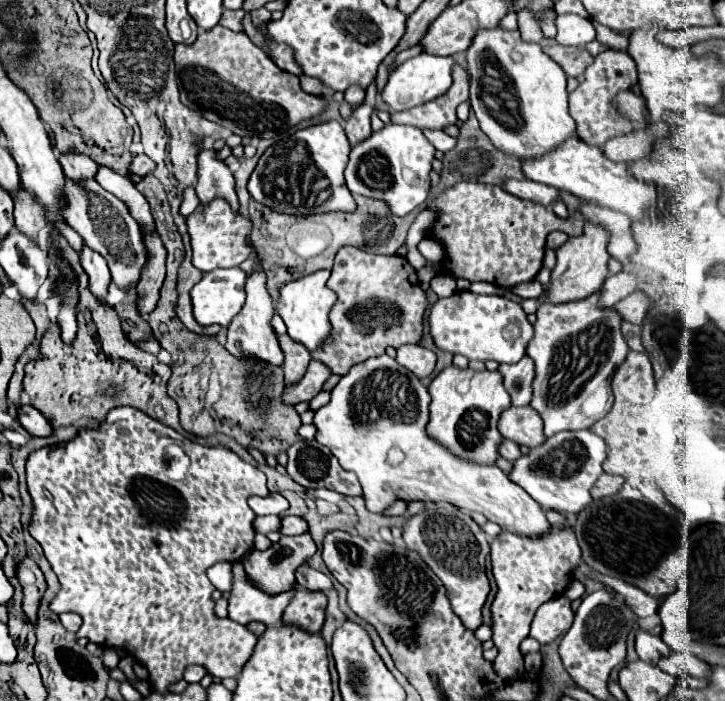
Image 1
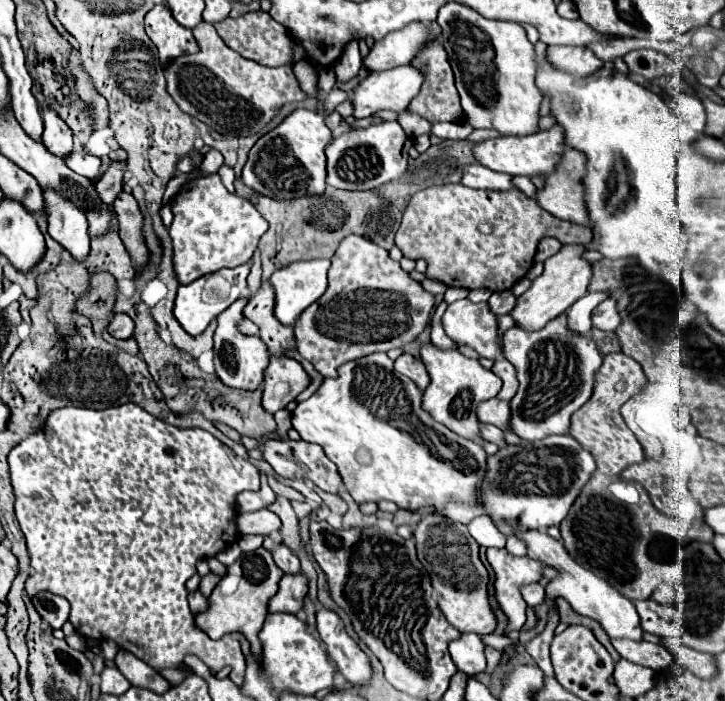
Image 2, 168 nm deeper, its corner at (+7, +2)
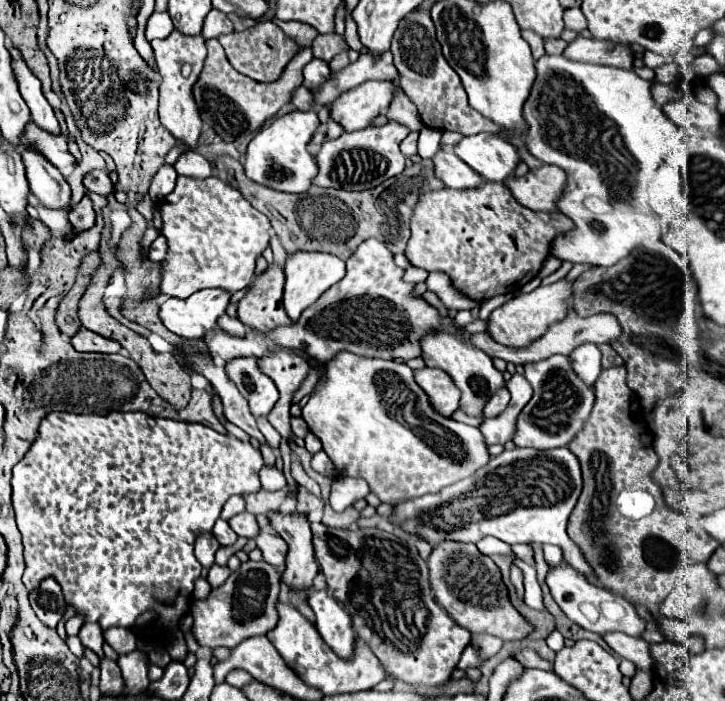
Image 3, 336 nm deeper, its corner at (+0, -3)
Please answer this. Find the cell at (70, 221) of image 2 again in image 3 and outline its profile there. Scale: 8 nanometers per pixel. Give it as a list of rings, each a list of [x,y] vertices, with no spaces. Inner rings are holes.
[[[22,151],[22,153],[24,153],[26,177],[38,203],[48,209],[66,207],[70,201],[70,191],[62,173],[56,171],[56,167],[52,167],[52,163],[48,163],[42,155],[36,155],[36,151]]]

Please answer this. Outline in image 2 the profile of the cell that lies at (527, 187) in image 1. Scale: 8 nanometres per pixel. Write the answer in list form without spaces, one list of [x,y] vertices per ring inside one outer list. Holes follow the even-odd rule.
[[[473,164],[473,166],[465,166],[465,174],[463,174],[463,184],[469,188],[483,188],[483,190],[513,190],[513,176],[509,174],[501,174],[501,172],[493,172],[485,166]]]

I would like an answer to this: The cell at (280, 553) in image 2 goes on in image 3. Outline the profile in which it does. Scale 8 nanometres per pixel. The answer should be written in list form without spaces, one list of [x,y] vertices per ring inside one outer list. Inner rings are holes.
[[[260,531],[260,535],[258,535],[254,541],[256,541],[258,549],[262,551],[266,563],[270,563],[270,565],[274,565],[274,567],[282,567],[282,565],[284,565],[288,547],[286,547],[286,543],[282,541],[280,535]]]

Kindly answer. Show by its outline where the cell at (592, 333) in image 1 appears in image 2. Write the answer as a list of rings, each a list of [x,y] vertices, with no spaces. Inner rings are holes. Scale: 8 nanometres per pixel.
[[[567,314],[547,322],[541,330],[513,326],[505,332],[505,358],[517,368],[519,392],[511,400],[511,430],[527,440],[541,440],[549,434],[567,434],[571,416],[591,398],[595,374],[601,368],[603,354],[591,334],[573,332],[567,326]]]

